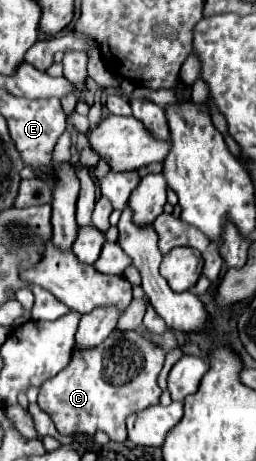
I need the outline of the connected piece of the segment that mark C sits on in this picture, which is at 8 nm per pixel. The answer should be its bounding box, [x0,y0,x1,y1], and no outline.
[38,331,166,441]

